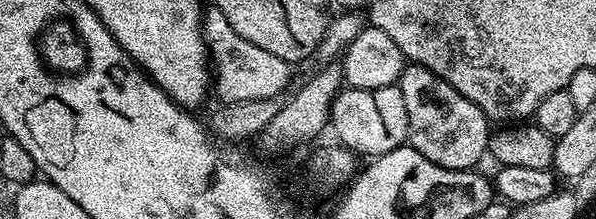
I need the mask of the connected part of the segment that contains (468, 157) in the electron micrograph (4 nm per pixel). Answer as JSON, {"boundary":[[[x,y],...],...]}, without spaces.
{"boundary":[[[412,63],[404,66],[398,84],[409,113],[409,143],[436,167],[470,171],[479,158],[486,156],[489,120],[473,101],[461,97],[453,85],[441,81],[437,73]]]}

